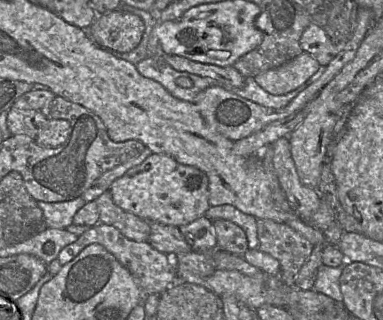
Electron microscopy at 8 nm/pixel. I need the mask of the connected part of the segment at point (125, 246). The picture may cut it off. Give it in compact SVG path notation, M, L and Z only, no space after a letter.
M98 223L81 234L77 240L65 246L58 254L57 260L63 266L73 260L85 247L90 244L100 244L133 276L139 286L143 299L150 294L161 295L171 285L178 281L176 266L173 259L154 249L148 242L136 242L126 238L113 226Z

